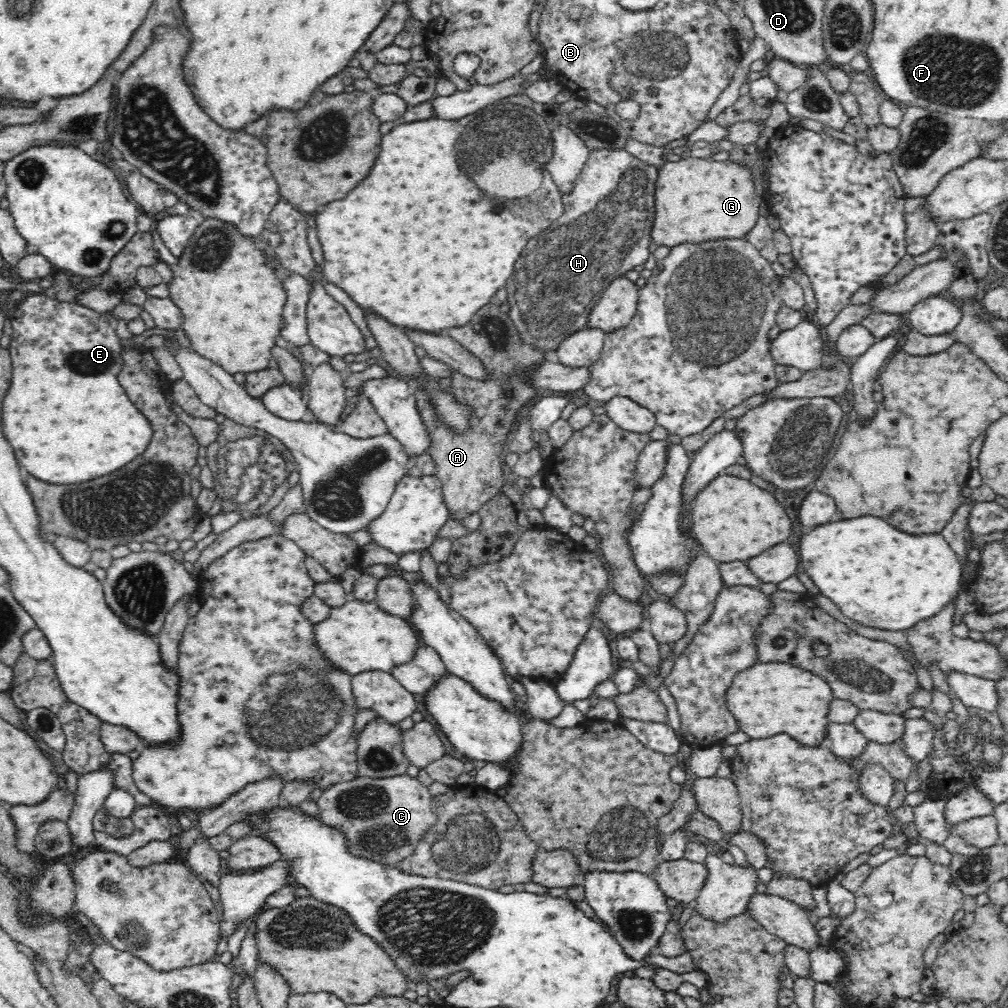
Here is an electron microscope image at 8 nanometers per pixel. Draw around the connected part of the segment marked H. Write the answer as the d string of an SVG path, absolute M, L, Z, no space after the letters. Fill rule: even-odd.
M604 147L589 152L574 191L562 198L564 213L561 218L550 229L530 240L514 268L514 288L507 292L509 316L516 324L524 344L534 344L540 350L556 350L560 342L571 333L587 327L593 304L598 302L607 284L614 277L625 275L631 269L644 270L643 266L651 256L656 178L659 169L667 160L670 160L670 152L662 151L655 163L646 163L628 152L625 147Z

